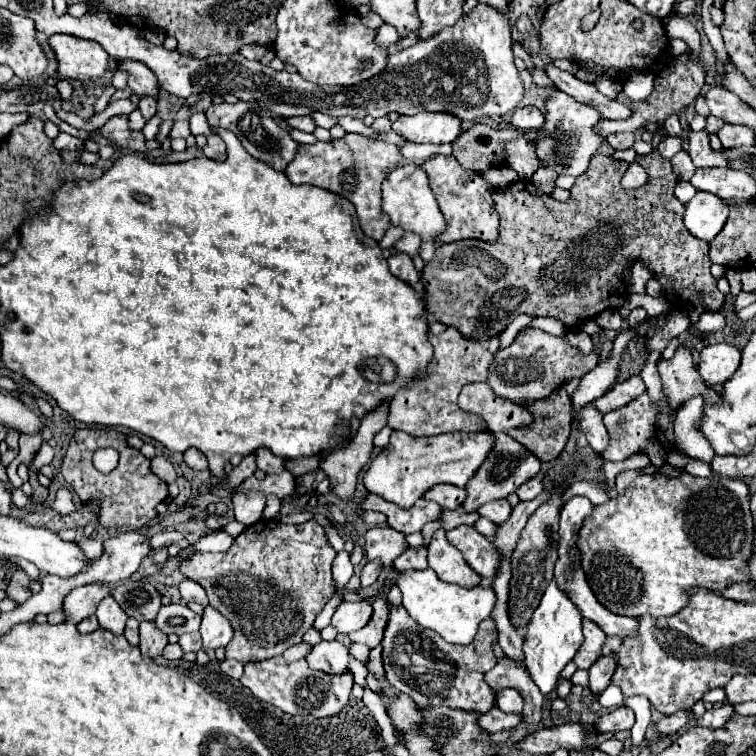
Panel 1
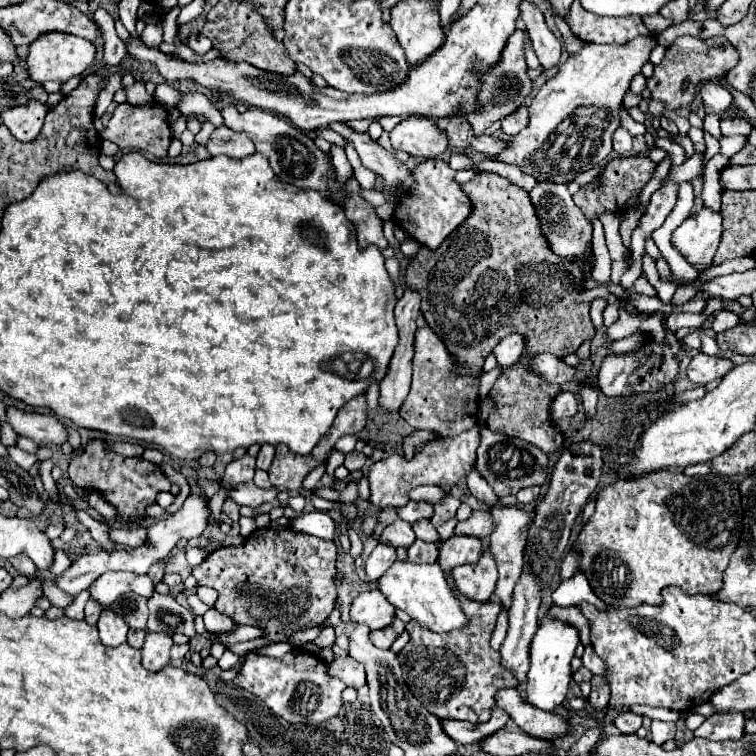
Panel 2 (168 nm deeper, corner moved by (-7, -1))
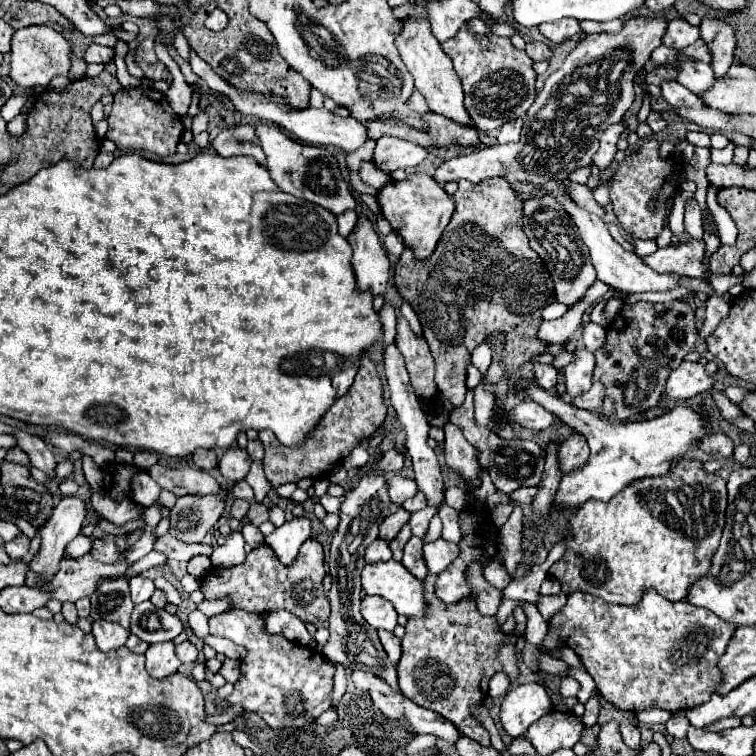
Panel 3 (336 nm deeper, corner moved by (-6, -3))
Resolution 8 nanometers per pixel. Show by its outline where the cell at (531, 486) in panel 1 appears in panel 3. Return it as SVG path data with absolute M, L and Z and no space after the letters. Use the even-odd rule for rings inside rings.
M522 487L522 489L512 491L508 497L510 497L512 501L516 501L518 505L530 505L536 493L538 493L538 487Z

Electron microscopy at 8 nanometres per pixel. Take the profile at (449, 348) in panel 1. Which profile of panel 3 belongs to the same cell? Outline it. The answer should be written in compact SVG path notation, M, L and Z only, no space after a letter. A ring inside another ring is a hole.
M398 317L396 319L396 347L406 359L406 371L410 375L410 383L416 393L424 395L424 399L436 399L438 389L434 383L434 359L424 339L416 339L408 323Z

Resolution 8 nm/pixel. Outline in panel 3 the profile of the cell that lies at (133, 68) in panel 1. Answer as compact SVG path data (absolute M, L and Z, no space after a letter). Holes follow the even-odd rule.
M92 43L84 53L86 63L108 63L112 57L114 57L114 49L102 47L102 45L96 45L96 43Z

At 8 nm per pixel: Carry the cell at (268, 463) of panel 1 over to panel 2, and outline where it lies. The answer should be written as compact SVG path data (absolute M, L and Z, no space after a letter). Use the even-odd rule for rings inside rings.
M261 445L259 453L257 453L257 469L269 469L275 457L275 447L273 445Z

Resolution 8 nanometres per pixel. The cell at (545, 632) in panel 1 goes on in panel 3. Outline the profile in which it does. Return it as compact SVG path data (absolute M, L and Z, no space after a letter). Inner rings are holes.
M540 683L518 685L500 705L500 725L510 737L522 737L528 727L552 711L552 701Z

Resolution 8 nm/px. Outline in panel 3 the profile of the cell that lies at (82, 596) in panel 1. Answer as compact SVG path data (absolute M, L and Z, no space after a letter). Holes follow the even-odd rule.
M136 575L136 577L132 577L132 581L130 581L130 591L132 591L132 601L134 603L142 603L142 601L146 601L146 599L150 599L152 597L152 593L154 593L154 583L152 583L152 579L148 579L148 577L144 577L144 575Z

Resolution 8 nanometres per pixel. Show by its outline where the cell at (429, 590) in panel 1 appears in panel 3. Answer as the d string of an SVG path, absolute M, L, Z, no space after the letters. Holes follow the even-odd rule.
M390 559L362 569L362 589L366 595L380 595L388 599L398 615L424 615L426 603L422 595L422 581L416 579L408 569Z

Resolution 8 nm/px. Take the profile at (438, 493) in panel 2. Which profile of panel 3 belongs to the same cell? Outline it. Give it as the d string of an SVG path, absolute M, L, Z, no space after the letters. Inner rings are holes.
M392 475L388 479L386 487L388 487L390 501L396 503L396 505L402 505L406 499L410 499L418 491L414 479L408 479L408 477L402 477L402 475Z

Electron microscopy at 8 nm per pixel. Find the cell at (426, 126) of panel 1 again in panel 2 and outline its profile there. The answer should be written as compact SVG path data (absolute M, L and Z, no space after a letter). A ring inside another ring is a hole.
M411 115L403 119L391 133L391 145L403 149L413 157L439 157L447 147L447 133L429 117Z

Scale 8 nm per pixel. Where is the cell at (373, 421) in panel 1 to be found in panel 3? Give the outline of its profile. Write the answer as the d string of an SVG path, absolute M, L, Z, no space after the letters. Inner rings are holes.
M358 445L346 459L344 459L344 469L346 471L350 471L350 469L354 469L354 467L362 467L362 465L366 465L366 461L368 461L368 449L366 449L366 445Z

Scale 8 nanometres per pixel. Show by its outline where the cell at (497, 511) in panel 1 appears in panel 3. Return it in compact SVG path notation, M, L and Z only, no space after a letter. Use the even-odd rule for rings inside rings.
M446 423L444 425L444 455L446 463L462 475L464 481L480 477L480 465L476 463L474 457L474 447L464 439L460 427Z

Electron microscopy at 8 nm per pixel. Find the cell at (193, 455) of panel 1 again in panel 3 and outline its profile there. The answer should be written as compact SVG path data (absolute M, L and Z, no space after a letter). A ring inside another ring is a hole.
M200 449L200 451L194 451L192 453L192 461L194 461L194 465L196 467L200 467L200 469L204 469L204 471L210 471L210 469L214 469L216 465L218 465L218 457L216 457L216 453L210 449Z

